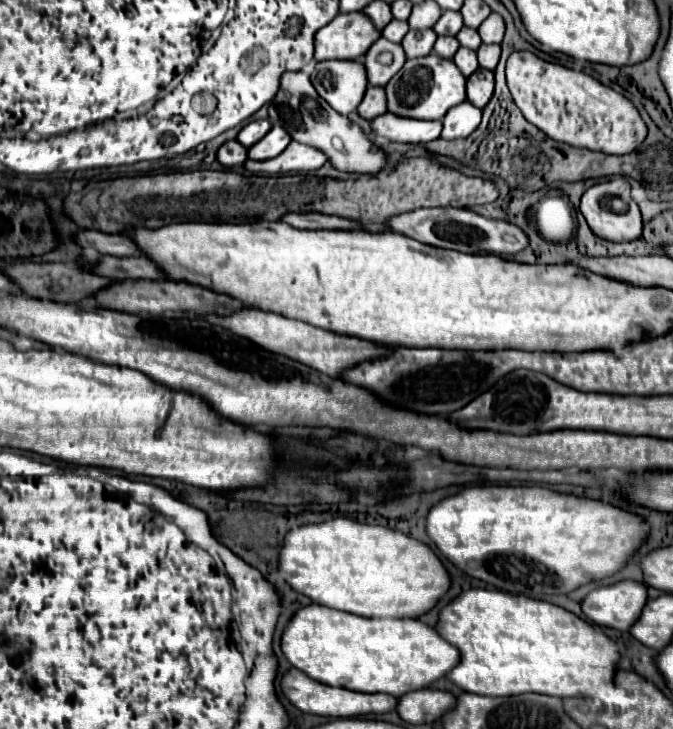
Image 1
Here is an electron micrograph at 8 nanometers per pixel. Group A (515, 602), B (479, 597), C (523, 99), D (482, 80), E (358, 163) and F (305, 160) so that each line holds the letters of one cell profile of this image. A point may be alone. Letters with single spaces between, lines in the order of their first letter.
A B
C
D
E
F

